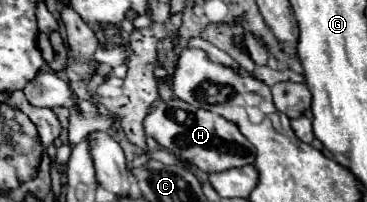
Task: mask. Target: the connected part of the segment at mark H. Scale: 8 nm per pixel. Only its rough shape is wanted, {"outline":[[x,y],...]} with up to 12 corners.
{"outline":[[179,98],[145,132],[203,172],[255,164],[237,124]]}

